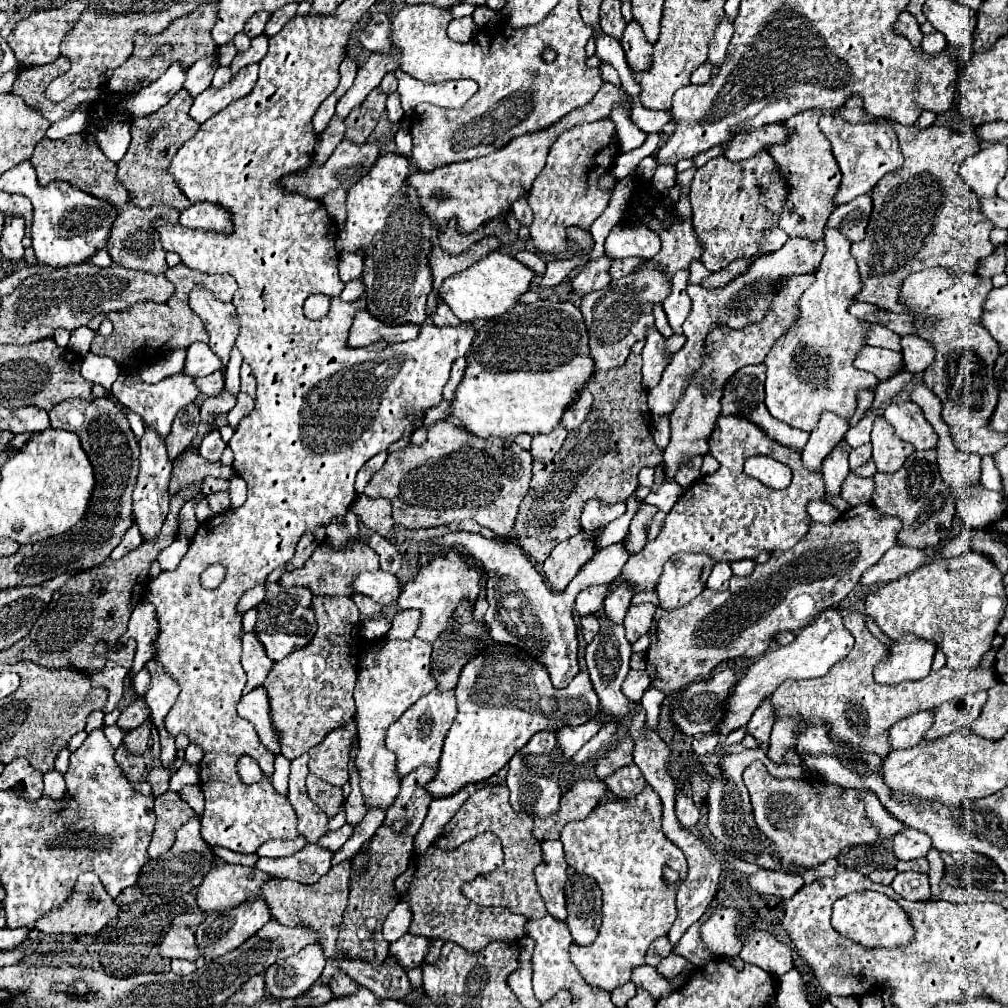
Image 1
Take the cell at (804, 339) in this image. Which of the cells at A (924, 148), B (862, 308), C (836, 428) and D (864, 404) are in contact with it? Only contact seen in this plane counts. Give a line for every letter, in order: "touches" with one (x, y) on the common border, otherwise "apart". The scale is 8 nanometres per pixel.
A: touches (857, 269)
B: touches (851, 312)
C: touches (823, 414)
D: touches (857, 400)

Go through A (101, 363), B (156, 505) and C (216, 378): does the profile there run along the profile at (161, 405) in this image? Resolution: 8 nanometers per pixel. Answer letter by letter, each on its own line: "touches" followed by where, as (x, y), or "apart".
A: touches (113, 382)
B: touches (155, 431)
C: touches (196, 386)

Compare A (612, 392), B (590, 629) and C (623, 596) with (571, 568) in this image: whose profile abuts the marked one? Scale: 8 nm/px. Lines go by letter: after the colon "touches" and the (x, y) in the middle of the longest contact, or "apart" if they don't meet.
A: touches (558, 543)
B: apart
C: apart

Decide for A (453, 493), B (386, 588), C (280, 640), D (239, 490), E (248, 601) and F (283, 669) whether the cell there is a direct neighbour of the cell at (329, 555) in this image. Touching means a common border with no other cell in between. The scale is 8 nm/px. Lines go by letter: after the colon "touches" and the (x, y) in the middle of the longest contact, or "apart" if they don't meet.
A: apart
B: touches (358, 575)
C: touches (298, 584)
D: apart
E: apart
F: touches (332, 595)

